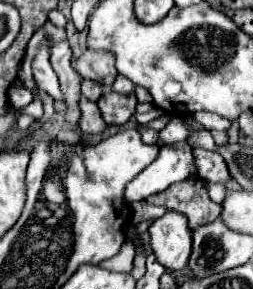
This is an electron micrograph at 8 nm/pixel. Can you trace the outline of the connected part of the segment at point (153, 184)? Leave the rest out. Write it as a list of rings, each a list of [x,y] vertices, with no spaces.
[[[187,142],[161,146],[159,156],[125,186],[127,204],[145,200],[151,194],[167,190],[171,184],[195,176],[195,158]]]

